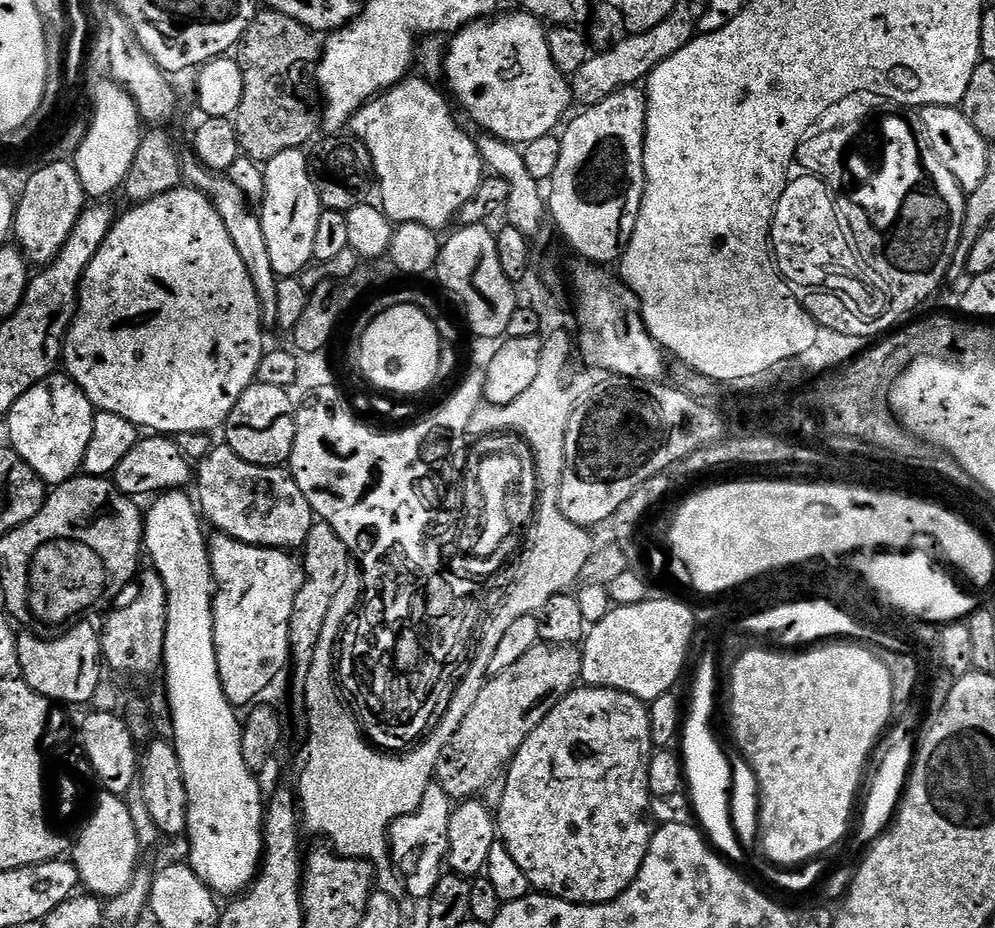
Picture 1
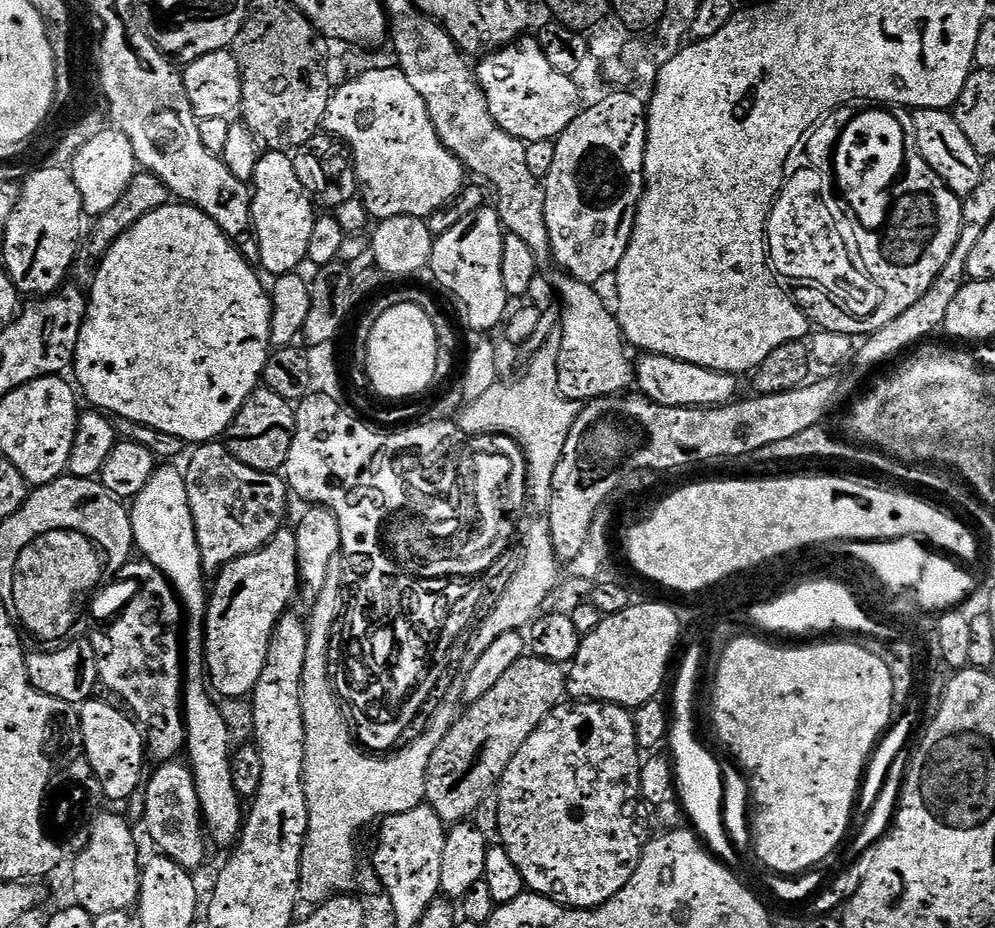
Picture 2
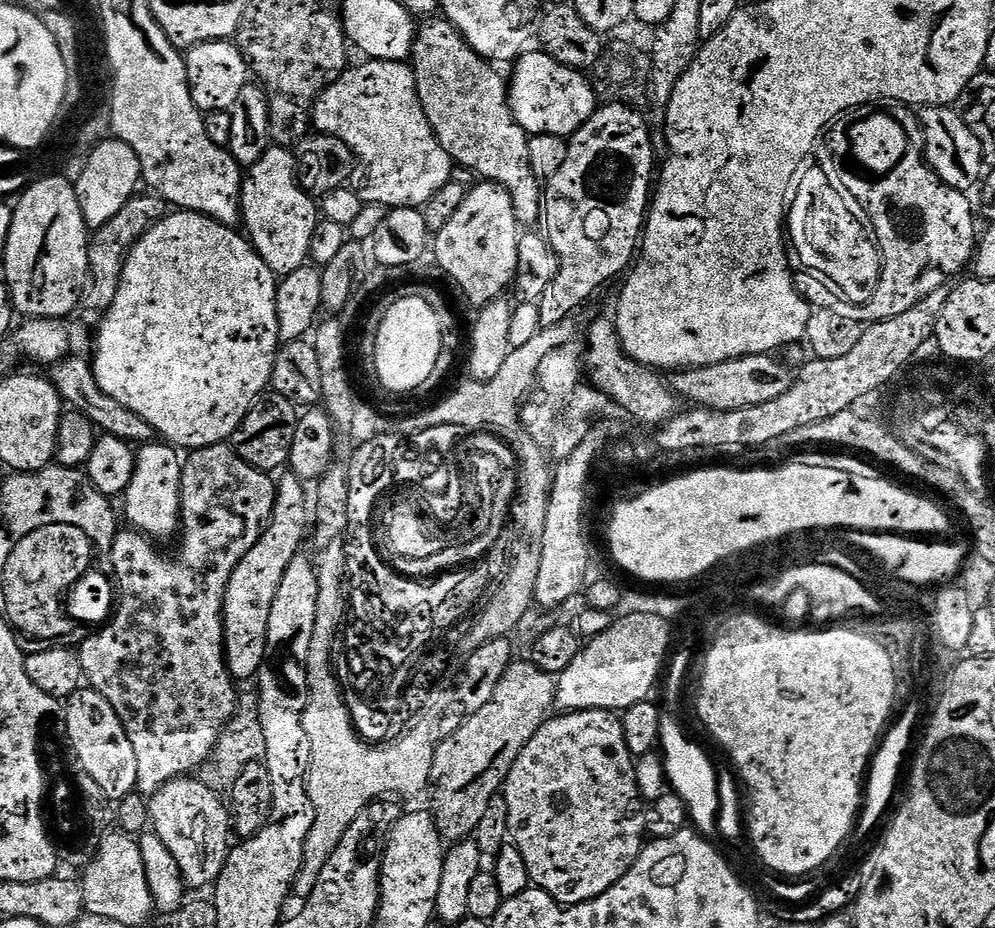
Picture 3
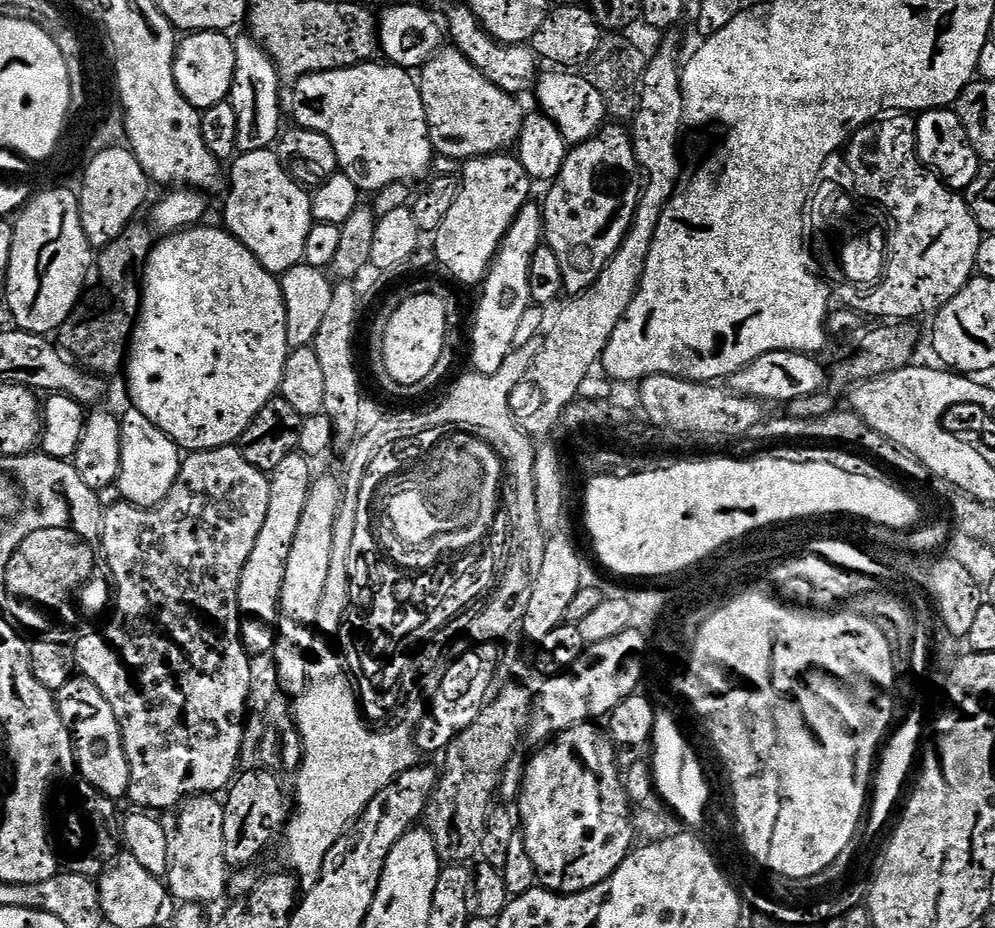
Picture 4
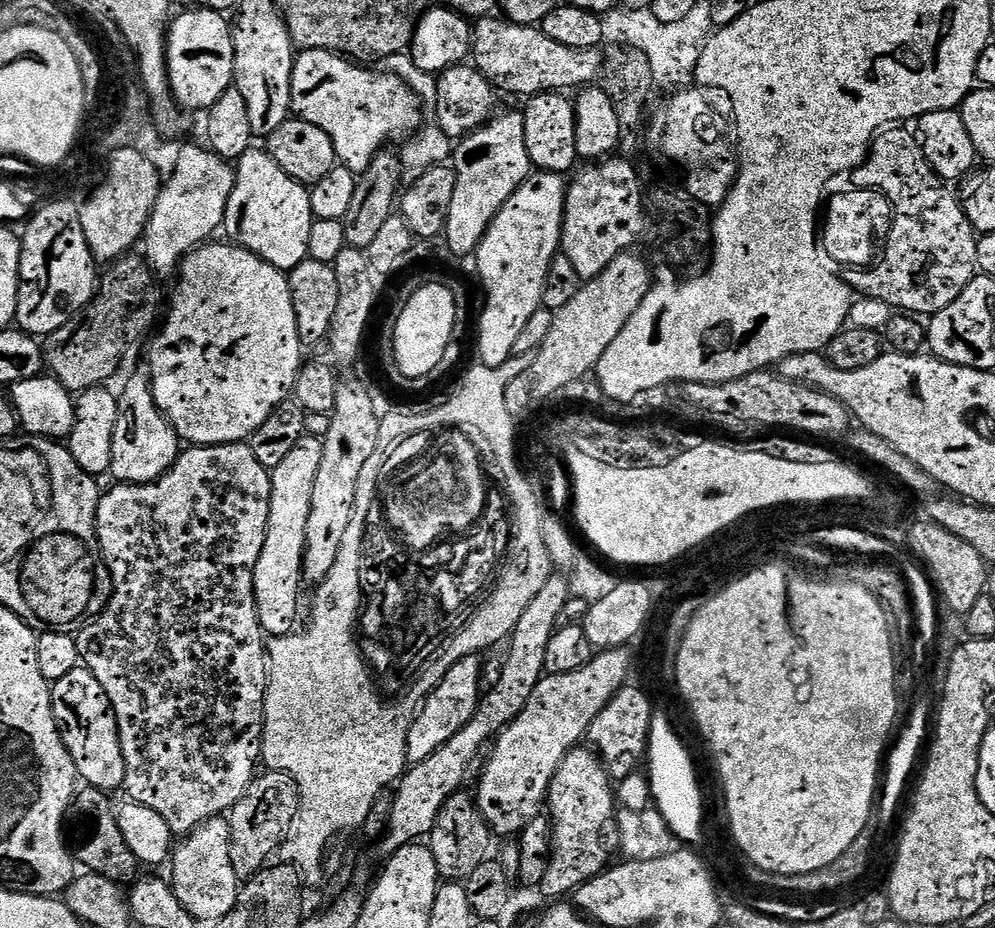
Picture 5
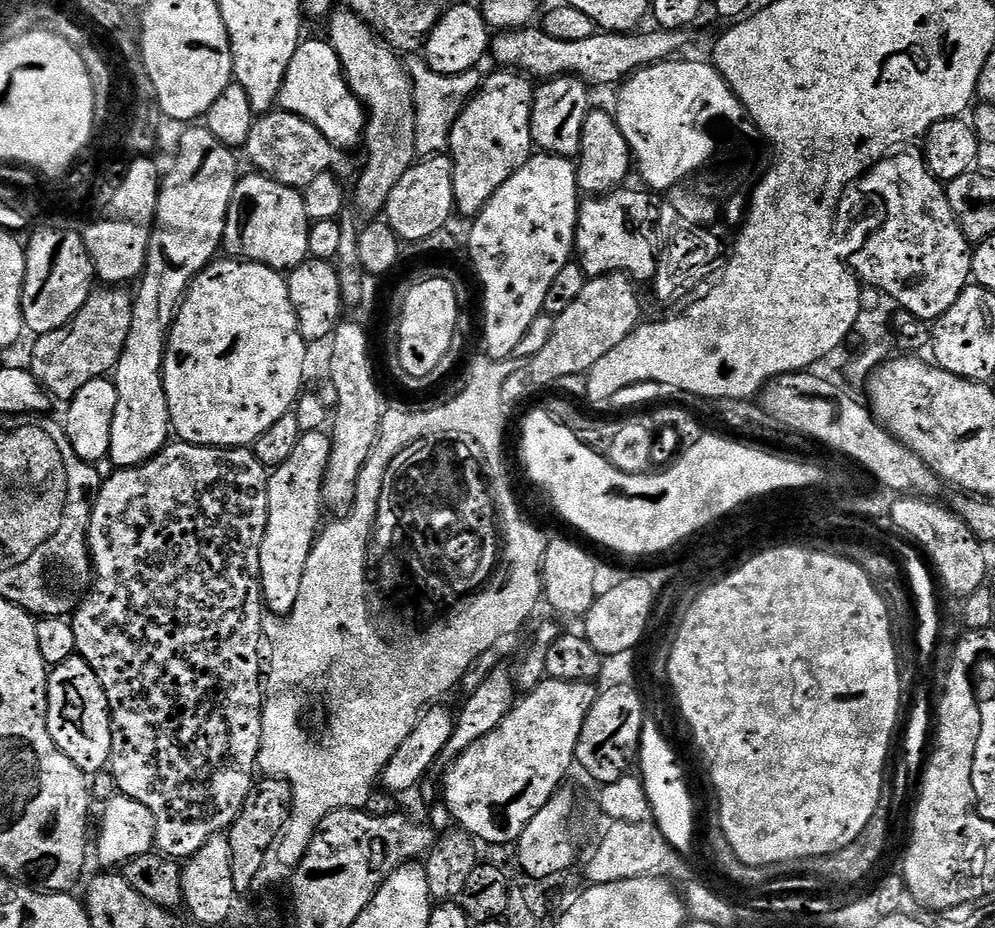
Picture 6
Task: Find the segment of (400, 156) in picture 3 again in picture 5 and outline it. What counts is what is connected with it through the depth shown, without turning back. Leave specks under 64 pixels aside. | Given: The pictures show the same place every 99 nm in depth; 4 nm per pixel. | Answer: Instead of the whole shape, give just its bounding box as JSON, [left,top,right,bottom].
[291,48,426,174]

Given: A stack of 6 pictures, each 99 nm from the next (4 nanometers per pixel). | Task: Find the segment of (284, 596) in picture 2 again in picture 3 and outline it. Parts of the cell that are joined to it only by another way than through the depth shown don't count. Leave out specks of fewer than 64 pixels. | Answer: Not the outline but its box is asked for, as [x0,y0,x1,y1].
[224,470,310,682]

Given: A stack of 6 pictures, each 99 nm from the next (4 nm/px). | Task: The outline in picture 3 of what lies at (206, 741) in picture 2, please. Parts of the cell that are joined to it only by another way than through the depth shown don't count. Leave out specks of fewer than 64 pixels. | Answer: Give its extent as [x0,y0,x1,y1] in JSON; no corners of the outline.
[122,442,182,541]

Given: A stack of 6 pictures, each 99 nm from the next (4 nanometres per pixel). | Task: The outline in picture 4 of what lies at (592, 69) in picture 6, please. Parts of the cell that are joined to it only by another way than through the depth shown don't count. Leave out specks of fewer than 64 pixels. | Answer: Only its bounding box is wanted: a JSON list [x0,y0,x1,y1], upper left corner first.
[443,3,538,94]

